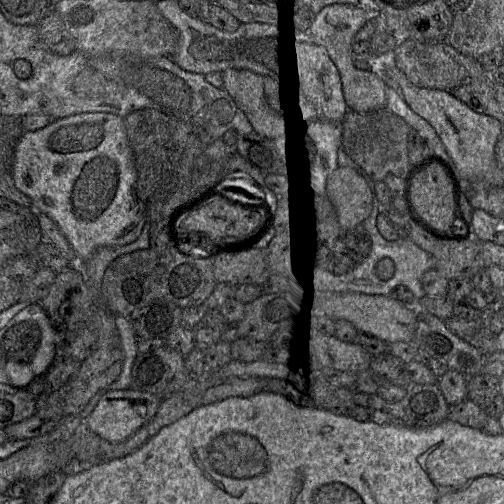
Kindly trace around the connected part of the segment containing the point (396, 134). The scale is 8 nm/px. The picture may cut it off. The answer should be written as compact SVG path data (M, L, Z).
M381 107L370 111L349 110L342 121L342 143L349 156L376 182L388 174L403 177L413 163L408 155L408 136L411 127L404 118Z

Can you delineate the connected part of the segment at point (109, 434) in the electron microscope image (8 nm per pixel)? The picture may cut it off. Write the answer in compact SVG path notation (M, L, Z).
M117 390L103 393L102 398L85 420L85 427L110 443L119 443L130 437L156 414L162 398L149 392Z

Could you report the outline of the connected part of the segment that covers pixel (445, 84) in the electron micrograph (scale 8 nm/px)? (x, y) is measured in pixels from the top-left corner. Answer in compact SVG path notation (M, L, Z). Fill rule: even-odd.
M407 39L393 51L397 68L406 75L411 83L419 87L452 92L465 79L478 78L485 72L479 59L462 54L446 41L425 43L415 39Z

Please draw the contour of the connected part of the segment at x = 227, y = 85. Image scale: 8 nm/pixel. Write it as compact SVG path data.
M227 69L221 75L225 97L250 123L254 132L268 140L276 139L286 132L288 122L265 103L261 86L264 78L235 69Z

